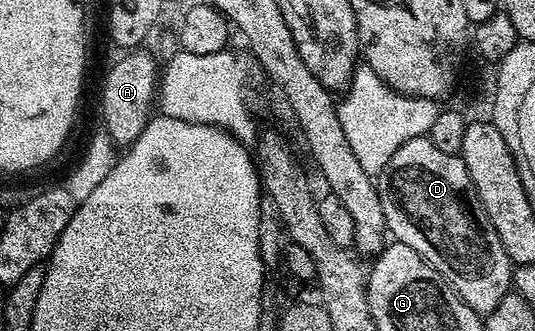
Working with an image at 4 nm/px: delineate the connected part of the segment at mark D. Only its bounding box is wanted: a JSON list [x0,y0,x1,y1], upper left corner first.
[376,136,512,314]

